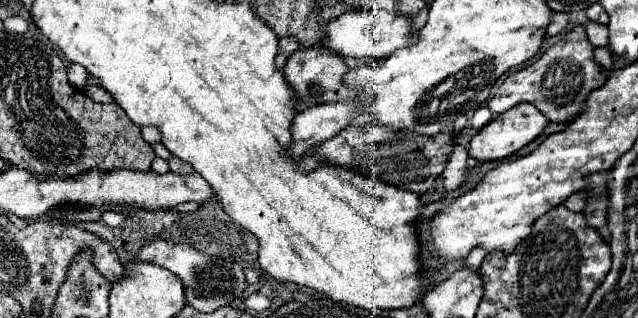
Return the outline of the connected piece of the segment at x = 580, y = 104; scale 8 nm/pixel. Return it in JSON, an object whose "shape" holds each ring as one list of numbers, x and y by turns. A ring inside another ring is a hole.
{"shape":[[576,25,572,31,564,33,554,47,550,47,532,65,510,73,498,87,494,99,488,101,488,109,496,115,512,109,518,103,532,103,542,115,552,123,572,123,584,109,590,91,600,89,606,83,602,67,594,61,594,45,588,41,586,29]]}

